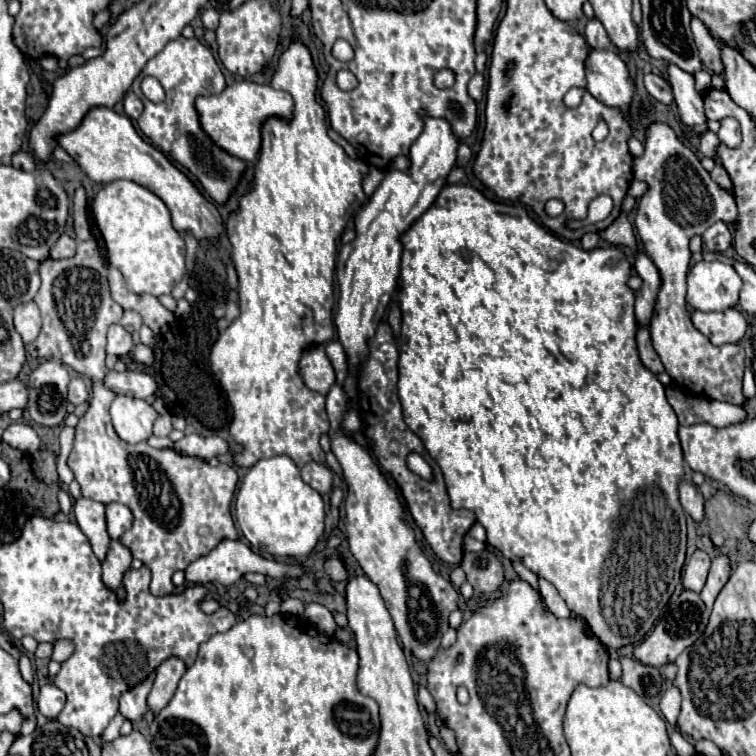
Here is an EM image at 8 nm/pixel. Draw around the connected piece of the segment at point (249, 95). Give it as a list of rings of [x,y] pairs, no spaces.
[[[238,81],[228,85],[218,95],[196,99],[196,109],[200,113],[204,131],[208,131],[214,143],[224,147],[224,151],[228,151],[230,155],[236,155],[238,159],[256,163],[260,155],[260,145],[262,145],[262,125],[268,121],[268,117],[290,121],[294,101],[290,93],[278,91],[272,85],[262,85],[254,81]]]

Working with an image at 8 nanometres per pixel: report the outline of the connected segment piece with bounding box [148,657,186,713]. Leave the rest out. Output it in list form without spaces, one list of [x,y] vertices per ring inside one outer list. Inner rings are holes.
[[[170,657],[158,667],[152,691],[148,695],[148,707],[154,713],[162,711],[166,707],[166,703],[172,699],[184,671],[186,671],[186,665],[184,665],[184,661],[180,657]]]

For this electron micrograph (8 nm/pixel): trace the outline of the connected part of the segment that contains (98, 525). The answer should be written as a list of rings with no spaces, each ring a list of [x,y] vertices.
[[[78,497],[74,501],[74,515],[76,515],[78,527],[88,537],[94,555],[102,563],[106,553],[108,553],[108,547],[110,547],[110,537],[106,531],[106,517],[104,517],[104,505],[98,501],[92,501],[88,497]]]

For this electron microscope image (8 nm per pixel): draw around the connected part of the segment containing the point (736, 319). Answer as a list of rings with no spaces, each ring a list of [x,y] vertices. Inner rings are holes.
[[[726,309],[722,313],[692,311],[690,319],[692,319],[692,325],[702,335],[706,335],[714,345],[738,343],[744,337],[746,327],[748,327],[744,315],[736,309]]]

